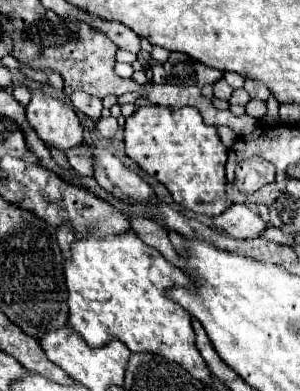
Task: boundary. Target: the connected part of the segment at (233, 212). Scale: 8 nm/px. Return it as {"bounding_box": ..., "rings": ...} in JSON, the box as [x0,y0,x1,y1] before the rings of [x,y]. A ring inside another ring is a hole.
{"bounding_box":[213,203,267,239],"rings":[[[237,203],[225,209],[225,213],[213,217],[213,225],[235,239],[259,237],[259,233],[267,227],[267,223],[263,223],[255,211],[251,211],[247,205]]]}

